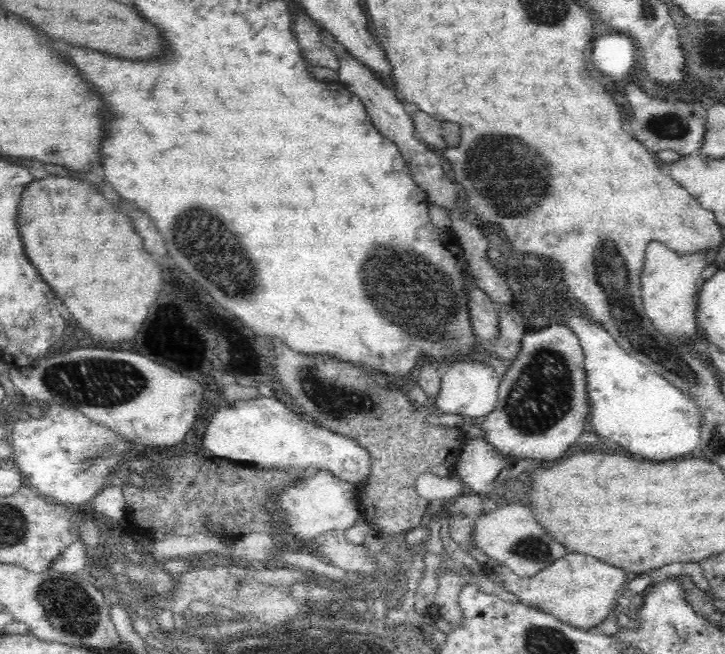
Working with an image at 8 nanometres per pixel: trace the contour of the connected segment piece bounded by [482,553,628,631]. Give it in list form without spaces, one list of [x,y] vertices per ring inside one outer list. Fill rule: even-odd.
[[[567,553],[564,558],[552,562],[548,568],[544,568],[542,572],[532,576],[532,578],[521,578],[502,564],[495,564],[491,569],[482,565],[482,569],[488,574],[498,575],[500,585],[506,591],[516,594],[521,604],[526,607],[538,607],[542,613],[552,615],[556,621],[584,631],[594,631],[594,627],[607,619],[613,605],[616,604],[616,595],[622,590],[625,586],[625,580],[628,579],[627,572],[620,568],[610,566],[607,562],[602,562],[598,558],[576,553]]]

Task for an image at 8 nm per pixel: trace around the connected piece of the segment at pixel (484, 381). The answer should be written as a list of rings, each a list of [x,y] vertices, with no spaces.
[[[458,360],[441,367],[441,386],[432,406],[444,414],[460,414],[479,422],[497,405],[502,376],[494,367],[469,360]]]

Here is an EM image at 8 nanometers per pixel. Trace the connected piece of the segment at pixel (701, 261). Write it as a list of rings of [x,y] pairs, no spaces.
[[[657,240],[646,246],[644,270],[640,276],[642,304],[656,330],[676,346],[686,345],[695,334],[701,333],[696,320],[696,296],[701,283],[700,276],[707,264],[706,252],[680,256]]]

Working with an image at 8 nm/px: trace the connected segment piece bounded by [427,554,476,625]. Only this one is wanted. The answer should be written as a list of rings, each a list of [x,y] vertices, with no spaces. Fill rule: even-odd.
[[[448,558],[442,562],[438,570],[438,588],[434,602],[429,606],[432,619],[443,618],[451,625],[462,624],[463,611],[458,603],[462,588],[476,580],[476,574],[463,564],[453,562]]]

